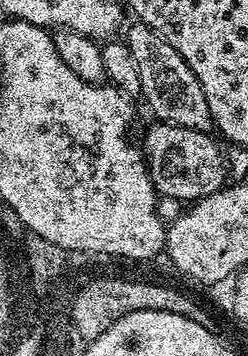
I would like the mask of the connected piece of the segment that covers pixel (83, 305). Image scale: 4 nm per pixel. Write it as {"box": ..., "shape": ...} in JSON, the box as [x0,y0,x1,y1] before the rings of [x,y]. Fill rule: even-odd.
{"box":[76,276,214,340],"shape":[[[108,276],[105,280],[88,280],[79,286],[84,289],[84,296],[76,300],[76,324],[80,324],[80,332],[88,332],[88,336],[92,336],[95,340],[115,320],[126,314],[134,314],[138,310],[166,310],[166,314],[182,314],[182,318],[190,318],[190,322],[198,322],[198,326],[207,328],[212,328],[214,324],[202,305],[195,304],[186,293],[179,292],[168,284],[155,284],[152,280],[123,280],[120,276]]]}

